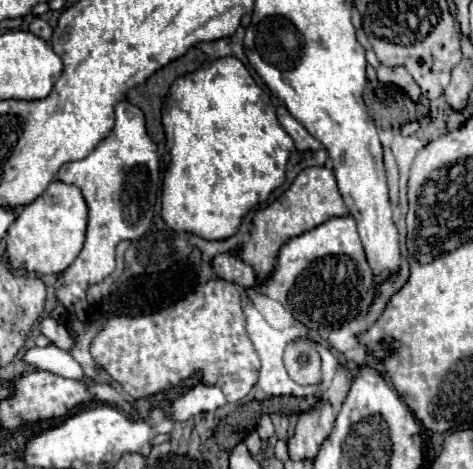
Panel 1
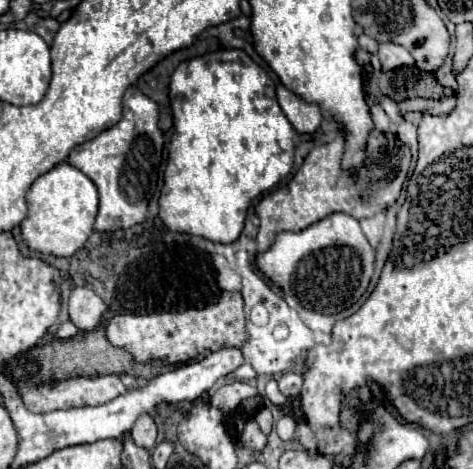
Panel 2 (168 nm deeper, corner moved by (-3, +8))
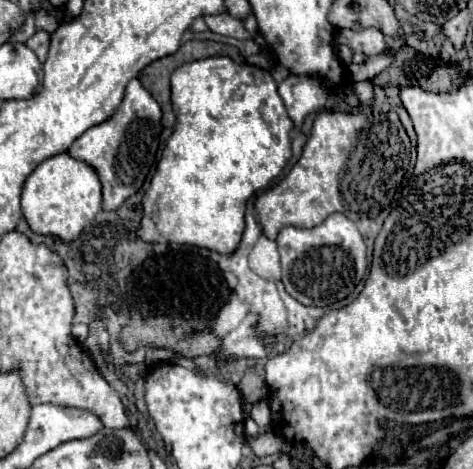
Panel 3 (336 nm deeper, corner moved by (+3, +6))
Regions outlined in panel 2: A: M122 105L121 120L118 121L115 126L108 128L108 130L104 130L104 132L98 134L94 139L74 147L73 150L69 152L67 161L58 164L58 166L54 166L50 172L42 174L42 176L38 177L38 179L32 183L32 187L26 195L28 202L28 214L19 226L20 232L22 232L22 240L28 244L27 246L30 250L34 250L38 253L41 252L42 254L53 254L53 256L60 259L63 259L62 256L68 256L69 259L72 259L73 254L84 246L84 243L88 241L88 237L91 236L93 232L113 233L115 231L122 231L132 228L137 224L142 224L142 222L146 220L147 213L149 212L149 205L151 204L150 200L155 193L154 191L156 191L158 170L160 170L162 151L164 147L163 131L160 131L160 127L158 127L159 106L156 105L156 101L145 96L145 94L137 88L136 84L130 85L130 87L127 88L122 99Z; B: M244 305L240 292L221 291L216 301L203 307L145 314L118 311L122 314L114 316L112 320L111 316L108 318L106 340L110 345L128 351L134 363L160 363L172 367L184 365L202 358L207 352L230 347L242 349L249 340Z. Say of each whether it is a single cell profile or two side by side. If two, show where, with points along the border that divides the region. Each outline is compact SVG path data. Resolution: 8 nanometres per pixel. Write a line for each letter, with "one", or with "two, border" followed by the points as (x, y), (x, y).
A: two, border (67, 160), (77, 167), (95, 186), (98, 204), (92, 224), (94, 231)
B: one

